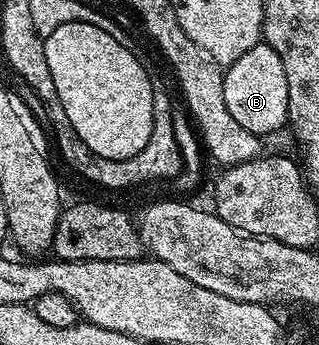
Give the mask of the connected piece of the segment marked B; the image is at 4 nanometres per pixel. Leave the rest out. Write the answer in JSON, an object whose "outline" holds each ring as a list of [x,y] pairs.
{"outline":[[[266,43],[253,46],[241,59],[237,59],[233,64],[226,66],[223,75],[223,98],[225,107],[245,131],[253,131],[260,135],[275,133],[279,128],[287,125],[287,108],[289,107],[289,83],[285,79],[285,63],[281,63],[281,55],[273,51]]]}

